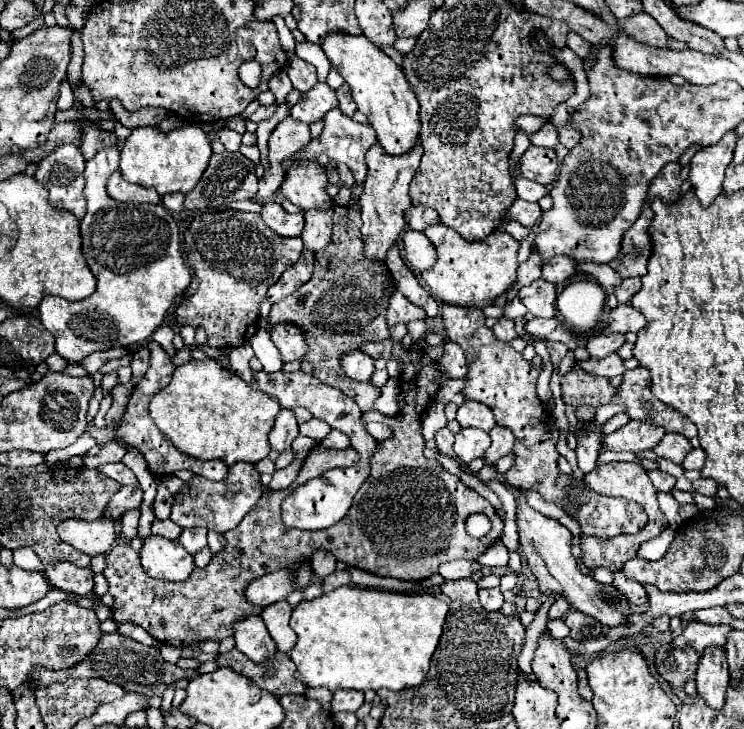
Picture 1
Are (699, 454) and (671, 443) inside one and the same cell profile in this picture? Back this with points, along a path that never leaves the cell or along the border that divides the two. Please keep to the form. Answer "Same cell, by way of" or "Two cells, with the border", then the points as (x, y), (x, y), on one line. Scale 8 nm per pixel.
Two cells, with the border (681, 465), (684, 463), (686, 456), (693, 449)

